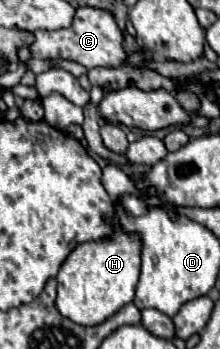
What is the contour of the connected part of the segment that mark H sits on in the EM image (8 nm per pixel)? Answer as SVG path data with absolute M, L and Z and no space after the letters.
M112 214L110 220L112 234L100 240L90 240L78 244L70 256L64 260L56 280L58 280L58 298L56 306L64 318L80 326L96 326L118 312L124 304L132 302L134 288L140 274L140 250L142 238L138 234L128 234L122 230L118 214Z

